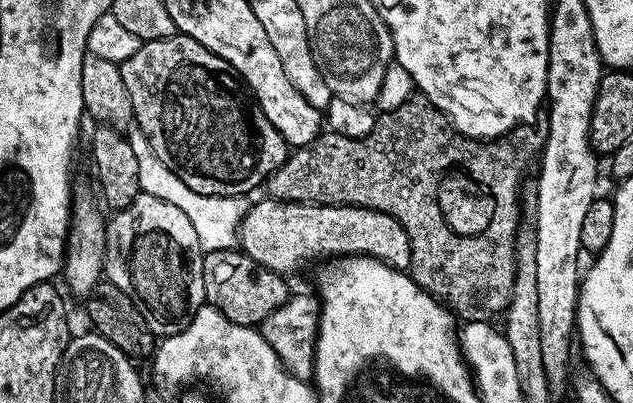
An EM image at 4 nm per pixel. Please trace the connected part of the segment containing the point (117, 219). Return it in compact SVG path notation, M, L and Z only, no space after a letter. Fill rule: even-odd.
M144 192L112 216L115 217L109 220L106 279L135 300L156 337L177 334L208 303L203 273L205 249L197 238L197 230L193 230L193 222L177 206Z

